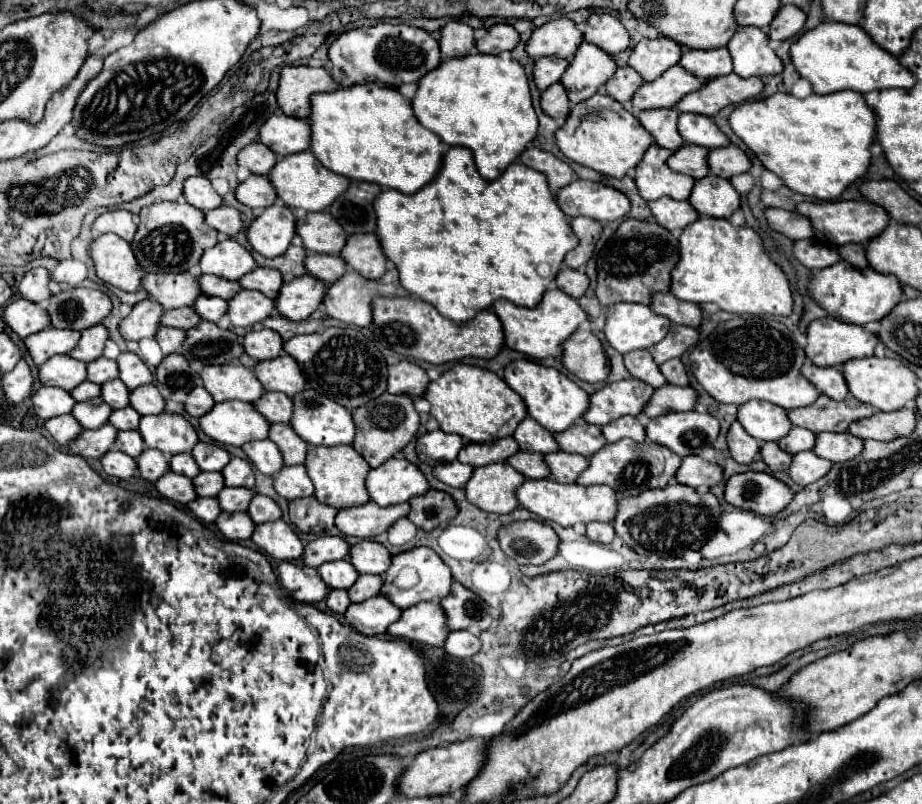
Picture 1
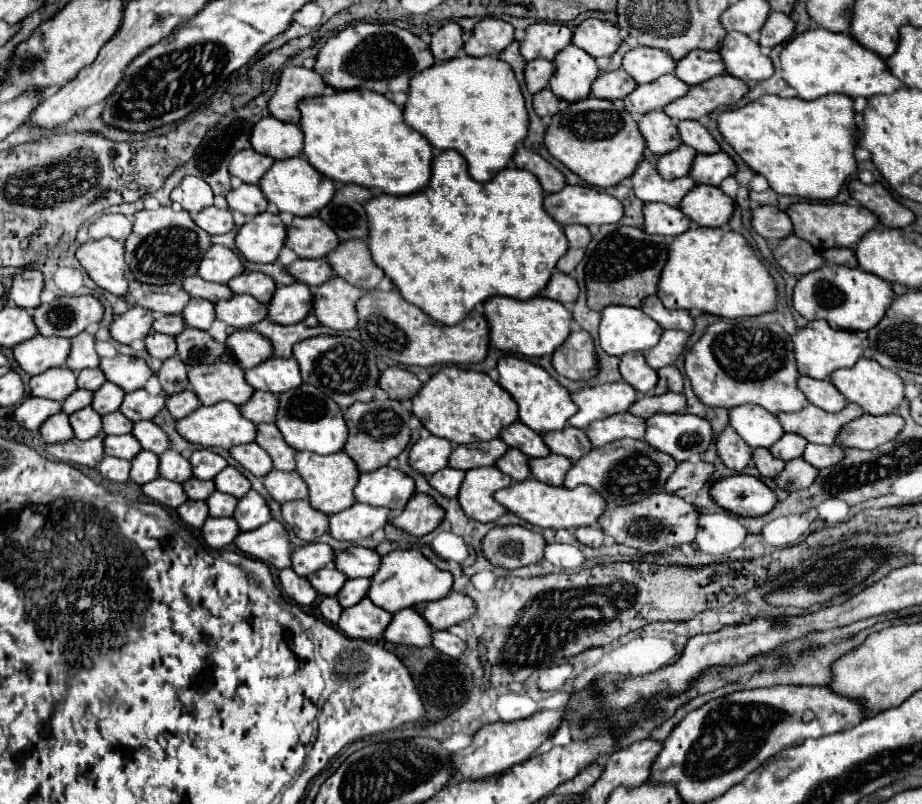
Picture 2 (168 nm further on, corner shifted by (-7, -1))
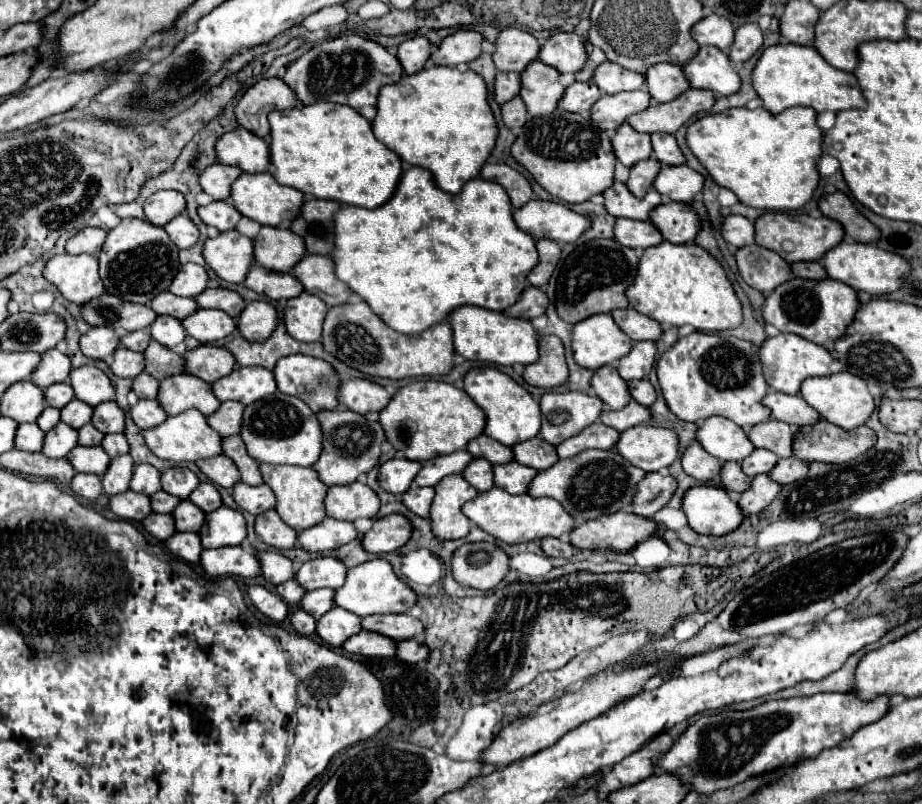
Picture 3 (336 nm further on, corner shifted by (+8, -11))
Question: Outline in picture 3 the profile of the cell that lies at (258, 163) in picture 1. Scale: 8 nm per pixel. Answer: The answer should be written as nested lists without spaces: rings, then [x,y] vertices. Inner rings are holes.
[[[215,163],[201,173],[199,183],[201,183],[203,191],[209,193],[213,199],[227,201],[231,185],[241,173],[243,171],[239,167],[229,167],[229,165],[223,165],[223,163]]]

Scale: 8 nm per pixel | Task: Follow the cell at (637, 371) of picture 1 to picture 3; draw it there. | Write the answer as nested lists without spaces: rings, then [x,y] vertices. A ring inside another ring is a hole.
[[[605,365],[597,369],[591,379],[591,387],[595,395],[601,397],[605,405],[611,409],[621,409],[625,407],[625,403],[631,401],[627,381],[621,379],[621,375],[617,375],[617,369],[613,365]]]

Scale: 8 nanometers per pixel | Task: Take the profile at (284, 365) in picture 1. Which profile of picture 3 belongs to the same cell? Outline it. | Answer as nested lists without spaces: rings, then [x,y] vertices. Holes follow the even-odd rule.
[[[237,367],[231,375],[213,383],[213,393],[221,401],[239,401],[239,403],[255,403],[265,395],[277,391],[277,383],[271,371],[265,367]]]

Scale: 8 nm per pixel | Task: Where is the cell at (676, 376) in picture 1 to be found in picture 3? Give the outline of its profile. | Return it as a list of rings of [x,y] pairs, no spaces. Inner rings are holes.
[[[639,379],[639,381],[631,381],[629,383],[629,391],[633,395],[633,399],[645,407],[651,407],[657,399],[657,393],[653,389],[653,385],[649,383],[649,379]]]

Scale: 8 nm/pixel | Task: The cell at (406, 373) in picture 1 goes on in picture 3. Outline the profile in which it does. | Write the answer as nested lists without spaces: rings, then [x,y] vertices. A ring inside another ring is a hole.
[[[351,379],[343,381],[339,389],[339,401],[351,411],[357,413],[371,413],[381,411],[389,403],[391,395],[387,389],[375,381],[369,379]]]

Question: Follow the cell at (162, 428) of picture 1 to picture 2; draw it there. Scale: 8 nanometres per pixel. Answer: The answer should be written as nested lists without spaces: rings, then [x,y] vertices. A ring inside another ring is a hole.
[[[138,421],[138,423],[134,423],[132,435],[140,441],[142,449],[148,449],[148,451],[152,451],[156,455],[164,453],[170,447],[170,441],[164,435],[164,431],[158,425],[154,425],[152,421]]]

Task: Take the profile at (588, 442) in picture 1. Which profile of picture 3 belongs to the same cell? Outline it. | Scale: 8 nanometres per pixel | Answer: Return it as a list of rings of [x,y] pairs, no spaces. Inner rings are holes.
[[[533,437],[529,441],[513,445],[513,453],[515,453],[517,463],[523,463],[537,471],[545,471],[553,467],[553,463],[559,461],[555,445],[545,443],[541,437]]]

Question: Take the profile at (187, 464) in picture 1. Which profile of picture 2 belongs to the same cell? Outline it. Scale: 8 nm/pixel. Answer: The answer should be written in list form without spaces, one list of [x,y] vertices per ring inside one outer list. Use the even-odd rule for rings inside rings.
[[[168,449],[160,457],[160,477],[184,483],[192,477],[192,467],[188,465],[188,459],[184,459],[180,453]]]

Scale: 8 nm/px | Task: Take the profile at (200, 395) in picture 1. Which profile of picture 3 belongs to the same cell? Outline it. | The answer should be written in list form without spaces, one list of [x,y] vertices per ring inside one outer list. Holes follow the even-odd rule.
[[[143,399],[135,407],[131,407],[131,417],[141,429],[151,429],[151,427],[157,427],[159,423],[163,423],[167,419],[167,413],[157,401]]]

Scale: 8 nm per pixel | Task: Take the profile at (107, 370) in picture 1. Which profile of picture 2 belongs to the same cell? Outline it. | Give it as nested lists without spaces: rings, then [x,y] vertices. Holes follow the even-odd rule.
[[[84,369],[78,373],[76,383],[78,383],[78,389],[96,391],[104,383],[104,373],[100,373],[100,369]]]

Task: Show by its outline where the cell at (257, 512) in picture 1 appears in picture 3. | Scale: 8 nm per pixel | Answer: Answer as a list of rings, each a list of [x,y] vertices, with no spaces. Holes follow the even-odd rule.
[[[223,505],[207,515],[199,535],[205,549],[241,545],[243,539],[247,537],[245,517],[241,515],[241,511]]]

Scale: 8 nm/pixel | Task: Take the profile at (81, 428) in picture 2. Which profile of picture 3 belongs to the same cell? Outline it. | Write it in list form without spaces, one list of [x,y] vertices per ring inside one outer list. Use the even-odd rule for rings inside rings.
[[[57,423],[53,431],[47,431],[43,453],[49,457],[67,457],[69,451],[77,445],[77,431],[67,423]]]

